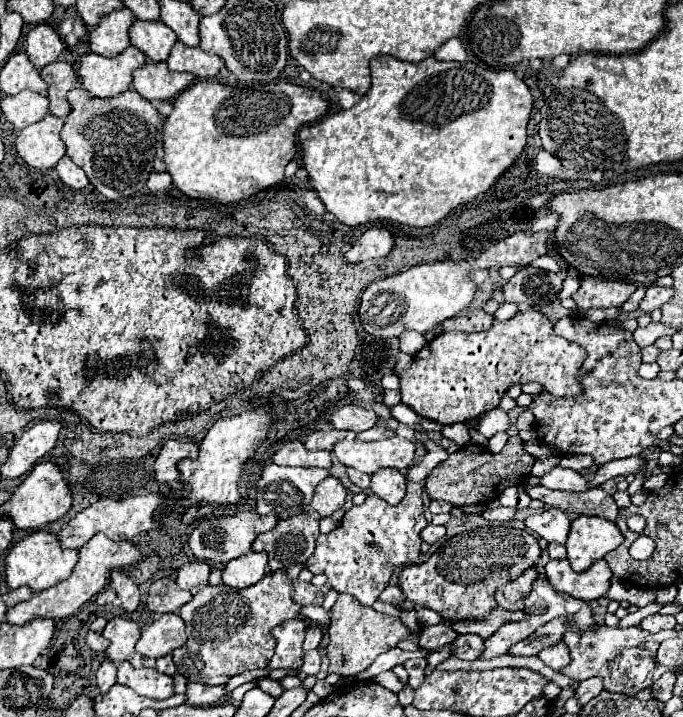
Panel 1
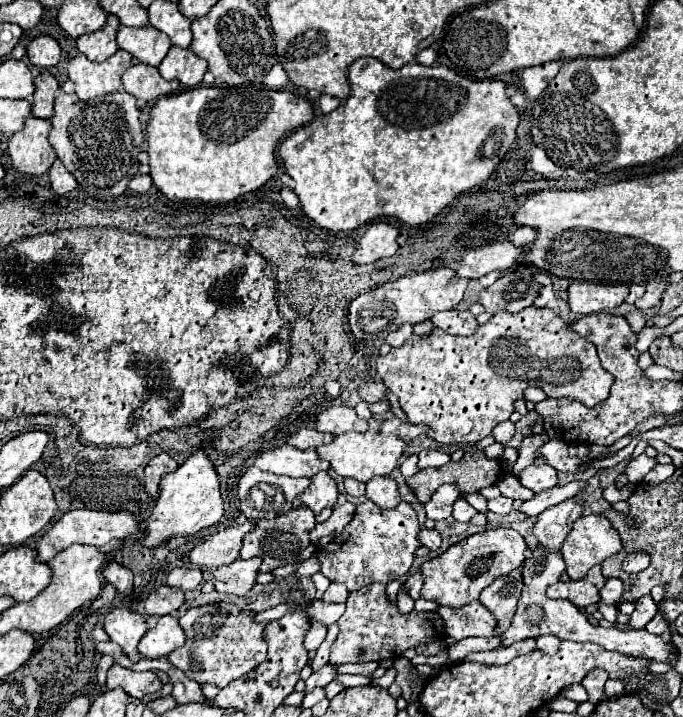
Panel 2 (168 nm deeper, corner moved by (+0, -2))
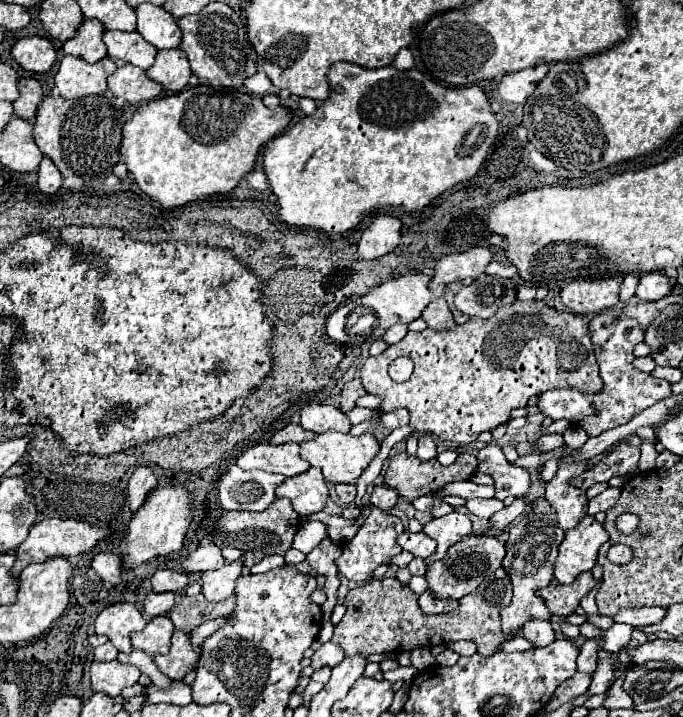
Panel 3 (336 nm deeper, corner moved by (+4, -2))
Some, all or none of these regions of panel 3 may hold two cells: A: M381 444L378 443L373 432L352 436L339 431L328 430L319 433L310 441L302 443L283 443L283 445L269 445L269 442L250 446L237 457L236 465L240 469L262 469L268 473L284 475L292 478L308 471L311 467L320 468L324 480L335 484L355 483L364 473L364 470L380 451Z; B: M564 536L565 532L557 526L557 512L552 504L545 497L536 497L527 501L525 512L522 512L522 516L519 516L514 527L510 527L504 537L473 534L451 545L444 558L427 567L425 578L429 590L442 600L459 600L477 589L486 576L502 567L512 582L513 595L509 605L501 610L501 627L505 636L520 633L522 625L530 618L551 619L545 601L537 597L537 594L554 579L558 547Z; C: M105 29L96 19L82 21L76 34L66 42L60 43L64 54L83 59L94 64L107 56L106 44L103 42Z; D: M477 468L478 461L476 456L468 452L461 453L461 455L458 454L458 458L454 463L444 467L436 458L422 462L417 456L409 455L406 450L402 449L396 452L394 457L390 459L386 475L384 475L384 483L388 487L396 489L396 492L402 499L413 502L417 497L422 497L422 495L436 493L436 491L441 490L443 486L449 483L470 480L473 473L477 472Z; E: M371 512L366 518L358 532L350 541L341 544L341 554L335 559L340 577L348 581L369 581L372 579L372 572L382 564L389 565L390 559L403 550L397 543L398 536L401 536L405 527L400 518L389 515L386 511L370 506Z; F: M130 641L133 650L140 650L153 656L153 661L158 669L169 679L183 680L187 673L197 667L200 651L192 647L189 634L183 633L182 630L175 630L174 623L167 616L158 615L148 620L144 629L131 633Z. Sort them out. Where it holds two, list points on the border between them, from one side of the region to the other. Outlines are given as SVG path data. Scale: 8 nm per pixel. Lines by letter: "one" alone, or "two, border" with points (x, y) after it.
A: two, border (299, 444), (299, 455), (311, 466)
B: two, border (504, 537), (505, 555), (501, 560), (501, 566)
C: one
D: one
E: one
F: two, border (175, 630), (171, 634), (167, 652), (152, 655)

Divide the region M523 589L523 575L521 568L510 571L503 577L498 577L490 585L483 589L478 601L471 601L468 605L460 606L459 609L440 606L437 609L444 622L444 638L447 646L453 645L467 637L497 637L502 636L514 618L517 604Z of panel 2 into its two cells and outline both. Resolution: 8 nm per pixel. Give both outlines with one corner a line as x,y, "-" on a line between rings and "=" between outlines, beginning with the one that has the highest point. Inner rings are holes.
521,568
510,571
503,577
498,577
480,594
480,602
493,613
498,624
498,636
506,631
514,618
517,604
523,589
=
480,600
471,601
459,609
440,606
437,609
444,622
444,638
447,646
453,645
467,637
497,637
498,624

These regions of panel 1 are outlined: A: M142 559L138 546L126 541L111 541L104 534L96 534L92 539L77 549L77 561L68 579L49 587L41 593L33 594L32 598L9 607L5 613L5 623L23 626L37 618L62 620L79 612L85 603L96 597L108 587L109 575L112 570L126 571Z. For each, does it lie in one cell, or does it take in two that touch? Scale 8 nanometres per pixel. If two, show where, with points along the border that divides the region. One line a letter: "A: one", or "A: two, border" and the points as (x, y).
A: one

